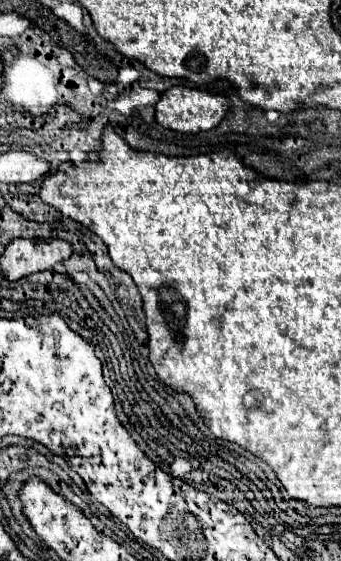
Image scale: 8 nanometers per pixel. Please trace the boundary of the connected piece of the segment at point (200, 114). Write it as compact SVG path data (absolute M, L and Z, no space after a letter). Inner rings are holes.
M169 87L165 93L161 93L159 103L155 105L155 119L159 125L179 131L179 133L199 133L209 131L217 127L225 115L229 113L229 97L223 93L197 89L197 87Z

